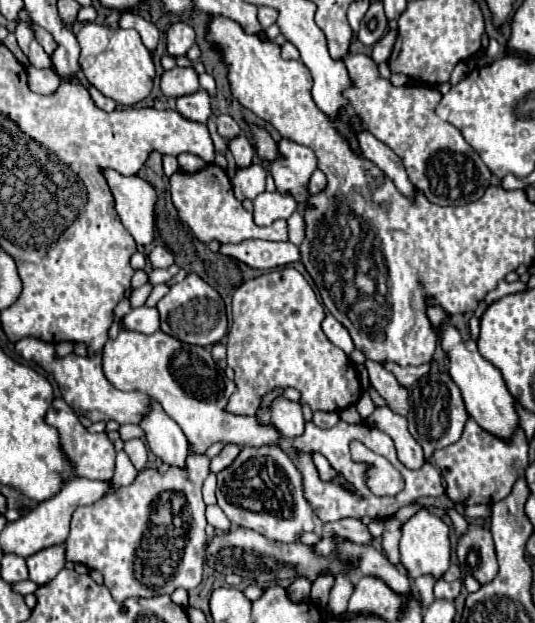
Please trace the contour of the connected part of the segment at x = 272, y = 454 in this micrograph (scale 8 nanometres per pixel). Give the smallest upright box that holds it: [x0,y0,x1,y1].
[216,446,314,542]

